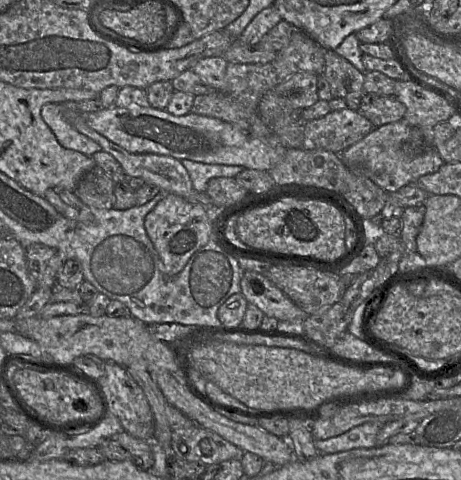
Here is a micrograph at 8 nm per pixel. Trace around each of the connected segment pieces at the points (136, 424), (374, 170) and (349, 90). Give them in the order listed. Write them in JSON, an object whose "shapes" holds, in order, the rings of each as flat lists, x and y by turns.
{"shapes":[[[106,362,105,373,98,379,110,409,125,432,147,441,152,441,155,425,148,400,126,367]],[[404,119,373,127,369,134,339,155,352,173,365,175,387,192,396,192,423,175,437,172,445,163,421,130]],[[327,50,325,53,323,73,331,87,333,98,358,100,364,93,365,73,334,50]]]}

